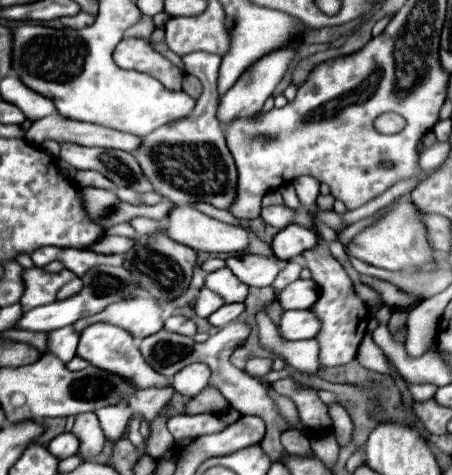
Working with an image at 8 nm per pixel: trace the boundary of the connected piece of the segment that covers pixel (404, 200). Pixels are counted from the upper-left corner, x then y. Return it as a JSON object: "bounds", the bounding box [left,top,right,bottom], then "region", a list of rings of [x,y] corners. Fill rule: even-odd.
{"bounds":[347,196,435,270],"region":[[[401,196],[399,202],[391,212],[387,212],[381,220],[371,224],[369,228],[361,230],[353,240],[347,244],[347,254],[363,260],[367,264],[375,264],[377,268],[385,270],[409,270],[419,268],[435,260],[435,254],[425,238],[425,228],[419,220],[419,210],[413,206],[409,196]],[[353,242],[353,246],[351,246]]]}

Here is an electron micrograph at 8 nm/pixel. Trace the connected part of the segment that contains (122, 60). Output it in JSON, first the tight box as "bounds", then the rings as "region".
{"bounds":[113,38,183,90],"region":[[[141,38],[123,39],[115,48],[113,58],[117,66],[125,70],[137,70],[161,80],[169,90],[183,90],[183,74],[167,58],[153,50],[153,46]]]}

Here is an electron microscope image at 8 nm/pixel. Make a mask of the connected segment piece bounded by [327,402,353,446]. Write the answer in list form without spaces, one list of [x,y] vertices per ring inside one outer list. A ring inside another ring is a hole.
[[[329,404],[329,414],[331,414],[331,420],[333,420],[333,428],[335,428],[335,436],[337,436],[337,442],[339,446],[347,444],[351,440],[351,430],[353,430],[353,424],[351,424],[351,418],[347,416],[347,412],[339,406],[339,404]]]

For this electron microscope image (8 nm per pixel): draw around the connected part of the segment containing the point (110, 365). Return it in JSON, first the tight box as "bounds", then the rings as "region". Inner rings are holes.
{"bounds":[77,324,171,390],"region":[[[93,324],[91,328],[85,328],[81,338],[79,338],[79,348],[77,356],[87,360],[95,368],[103,368],[105,372],[111,372],[115,376],[121,376],[129,384],[133,384],[137,389],[142,390],[147,387],[163,388],[171,385],[170,381],[163,375],[155,372],[149,364],[145,364],[139,346],[135,344],[135,338],[111,324]]]}

